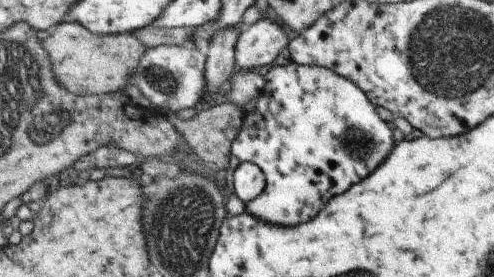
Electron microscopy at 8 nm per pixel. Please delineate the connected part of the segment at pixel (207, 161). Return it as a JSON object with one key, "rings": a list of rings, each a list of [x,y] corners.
{"rings":[[[220,102],[207,110],[199,112],[199,114],[189,118],[189,120],[177,118],[173,111],[162,112],[167,120],[175,126],[175,130],[181,132],[181,136],[185,138],[193,152],[199,156],[200,165],[203,165],[206,169],[212,168],[216,172],[228,169],[231,143],[239,134],[239,128],[241,128],[245,111],[242,111],[239,106],[235,106],[233,102]]]}

